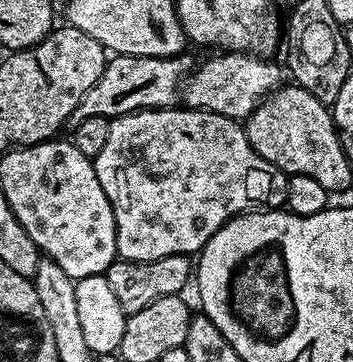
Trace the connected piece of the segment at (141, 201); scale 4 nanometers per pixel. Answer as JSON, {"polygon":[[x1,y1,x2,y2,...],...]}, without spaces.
{"polygon":[[149,108,114,117,109,138,93,163,97,182,101,182,101,190,113,206,117,256,121,260,153,262,157,258,198,254,211,235,233,217,252,210,278,209,287,198,287,176,249,146,244,125,201,108]]}

